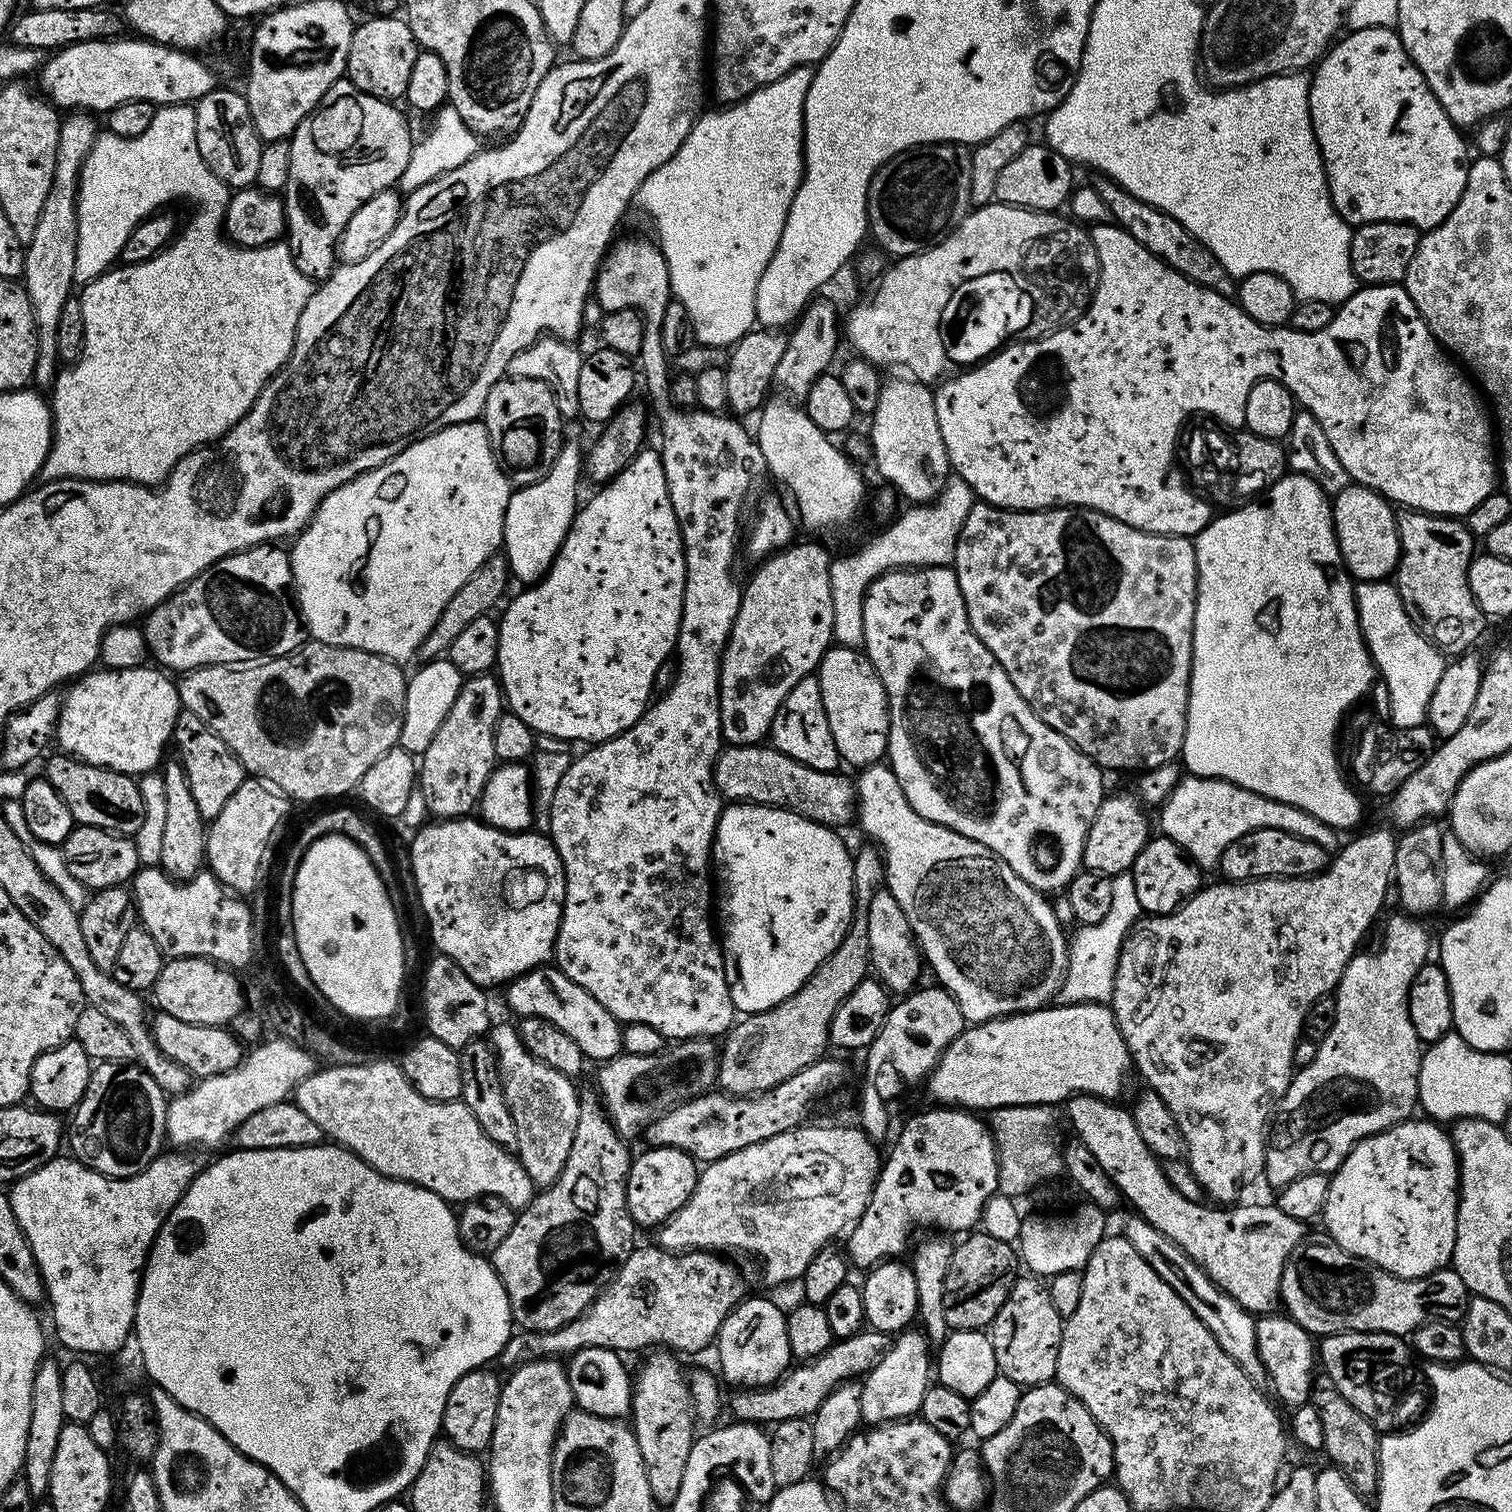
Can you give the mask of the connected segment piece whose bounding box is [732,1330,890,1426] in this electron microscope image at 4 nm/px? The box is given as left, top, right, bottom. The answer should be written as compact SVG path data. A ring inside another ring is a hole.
M861 1330L853 1336L847 1336L845 1340L836 1340L825 1352L813 1360L797 1363L767 1388L733 1391L736 1392L732 1396L732 1412L736 1415L733 1417L745 1424L761 1426L775 1426L786 1419L812 1418L832 1391L871 1372L874 1365L883 1358L889 1343L889 1333L871 1330Z

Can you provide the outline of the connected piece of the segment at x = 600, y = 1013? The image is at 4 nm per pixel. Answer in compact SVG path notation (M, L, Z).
M531 968L526 974L515 976L508 981L503 992L504 1000L516 1018L533 1016L548 1020L554 1026L558 1026L562 1034L574 1038L578 1050L582 1050L582 1054L589 1061L603 1062L621 1055L624 1047L624 1029L621 1021L616 1020L614 1014L610 1014L610 1010L606 1010L606 1006L598 1002L598 998L582 990L578 982L570 982L570 978L566 978L566 974L562 974L559 968Z

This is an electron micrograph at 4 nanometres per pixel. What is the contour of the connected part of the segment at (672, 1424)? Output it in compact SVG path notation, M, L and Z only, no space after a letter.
M654 1350L641 1366L638 1374L635 1373L632 1391L632 1411L630 1424L642 1453L643 1465L647 1468L648 1483L650 1483L651 1496L655 1505L667 1508L678 1496L678 1489L682 1484L682 1477L686 1470L686 1461L690 1456L692 1442L696 1437L696 1422L692 1411L692 1397L685 1373L677 1362L673 1353L666 1350Z

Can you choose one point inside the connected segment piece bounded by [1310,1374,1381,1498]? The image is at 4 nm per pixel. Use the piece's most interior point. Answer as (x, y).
(1353, 1443)

